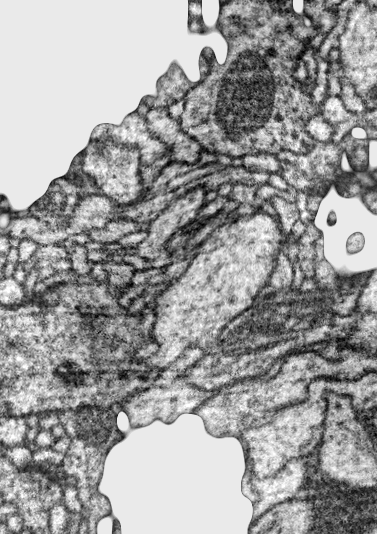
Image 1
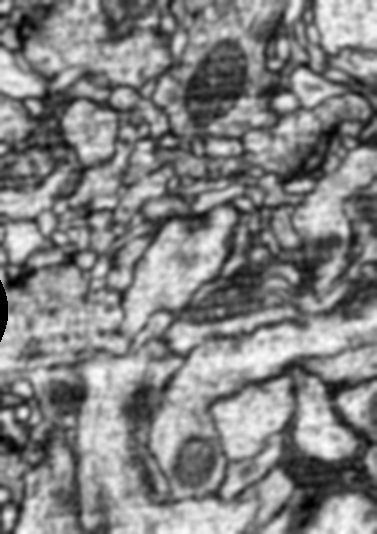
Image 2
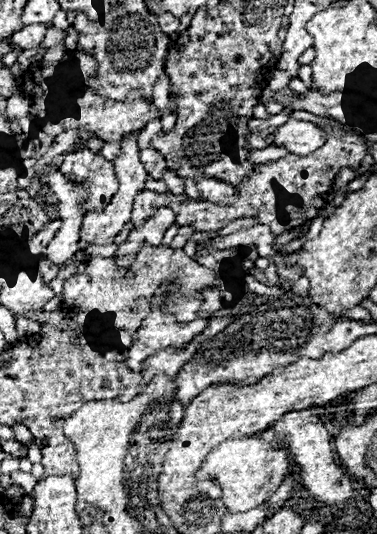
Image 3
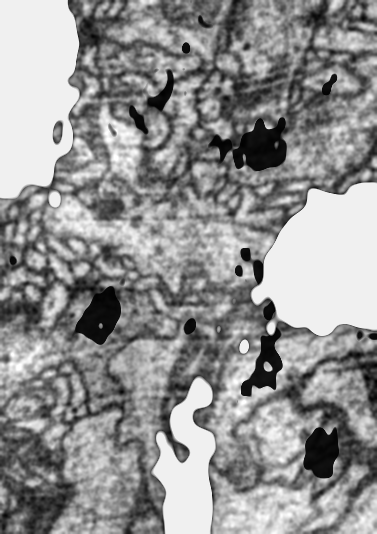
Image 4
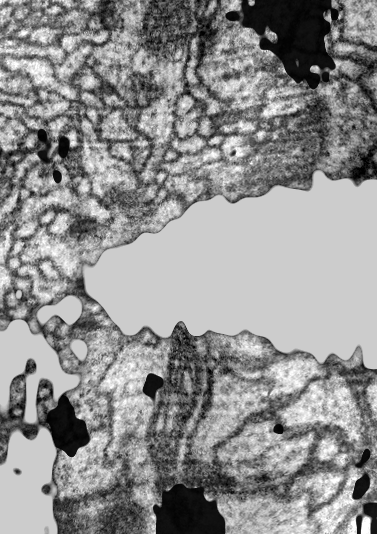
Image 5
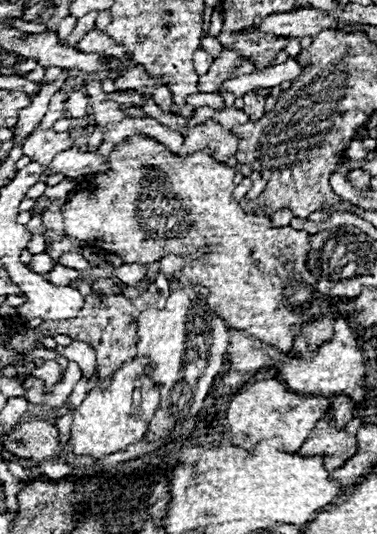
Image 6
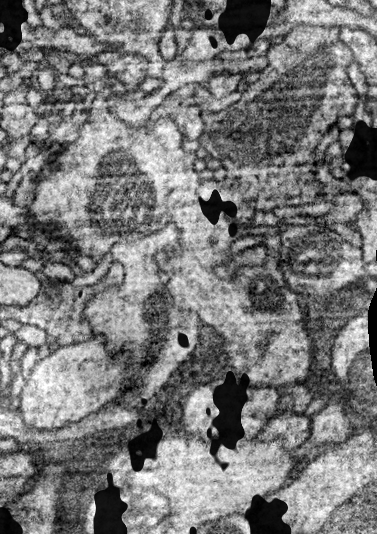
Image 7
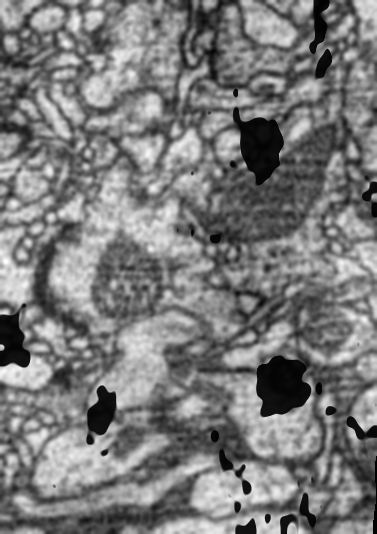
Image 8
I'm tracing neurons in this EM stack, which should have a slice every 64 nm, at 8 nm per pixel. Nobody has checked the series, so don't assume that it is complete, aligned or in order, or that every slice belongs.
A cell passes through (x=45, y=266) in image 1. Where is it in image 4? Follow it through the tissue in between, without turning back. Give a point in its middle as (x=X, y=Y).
(x=195, y=231)

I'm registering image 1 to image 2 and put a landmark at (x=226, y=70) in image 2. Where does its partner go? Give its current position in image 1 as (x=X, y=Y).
(x=254, y=87)

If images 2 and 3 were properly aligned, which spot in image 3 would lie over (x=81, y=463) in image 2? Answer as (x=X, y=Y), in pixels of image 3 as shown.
(x=85, y=515)

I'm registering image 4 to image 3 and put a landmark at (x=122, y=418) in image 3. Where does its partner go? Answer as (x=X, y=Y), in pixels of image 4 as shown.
(x=161, y=361)

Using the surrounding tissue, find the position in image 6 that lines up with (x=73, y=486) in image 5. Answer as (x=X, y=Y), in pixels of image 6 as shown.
(x=91, y=447)

